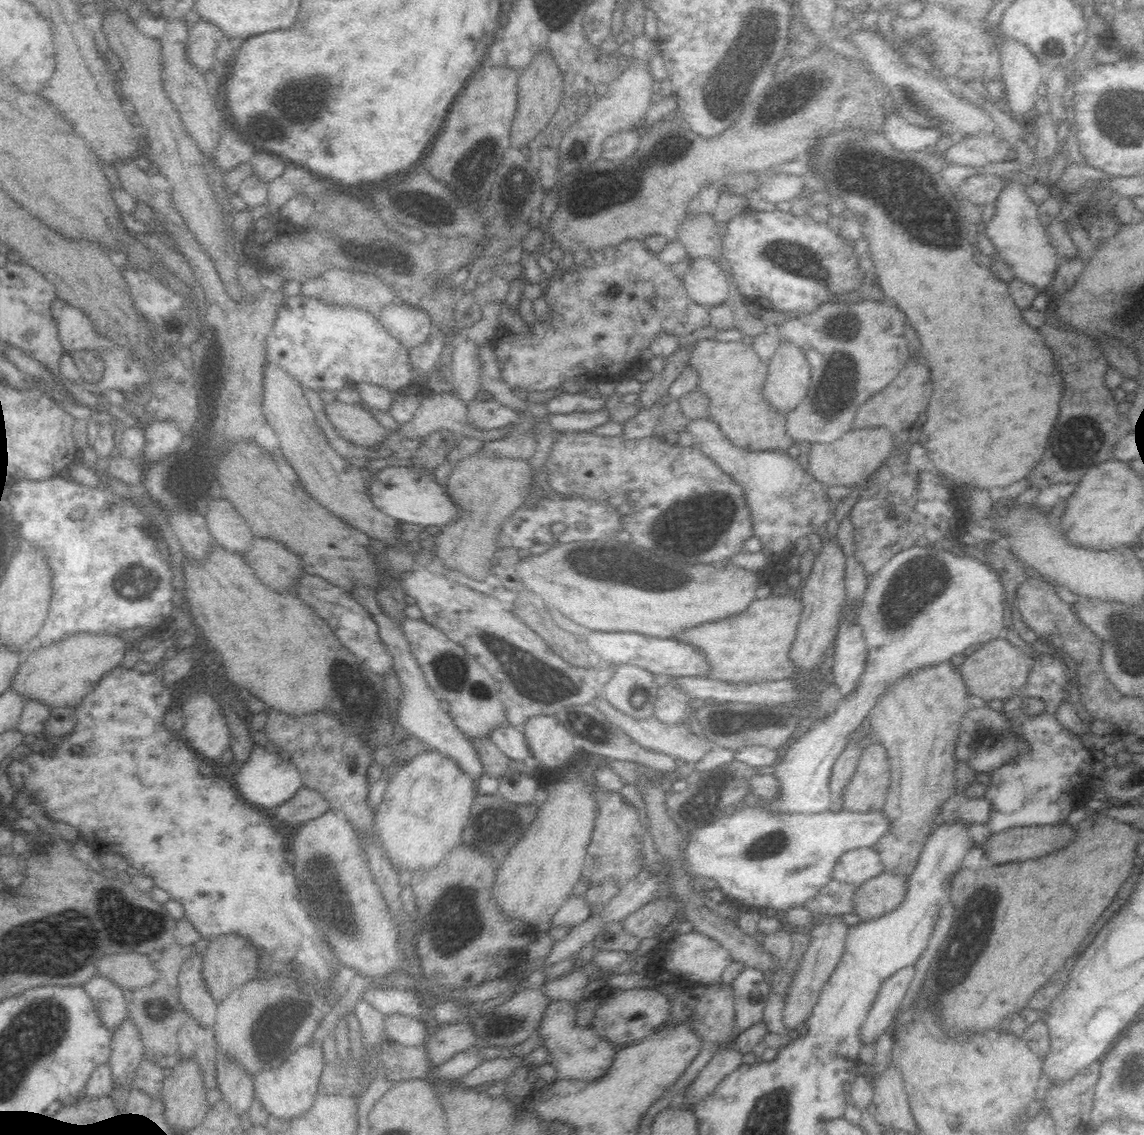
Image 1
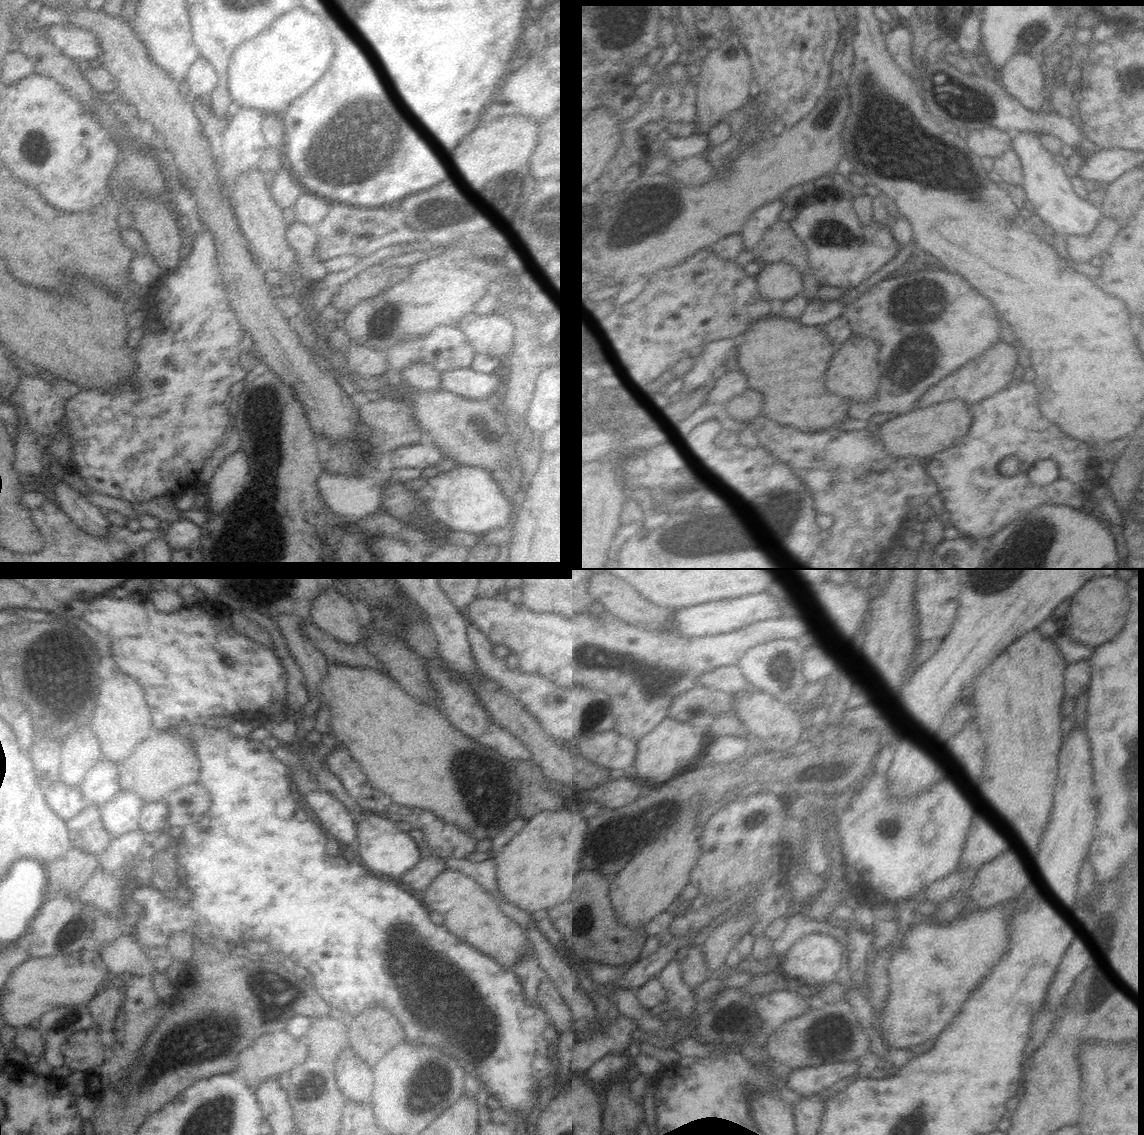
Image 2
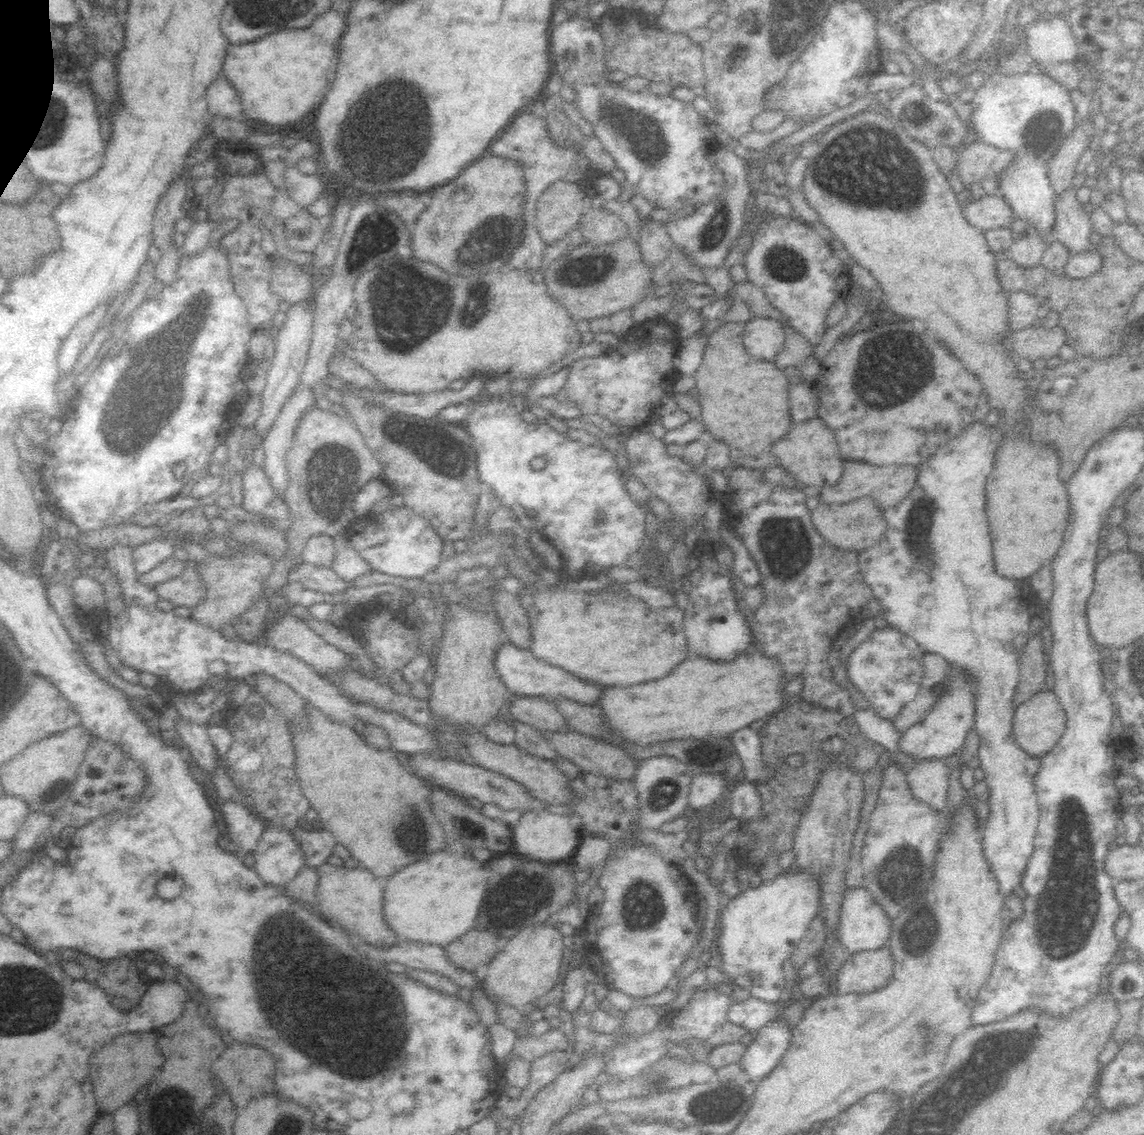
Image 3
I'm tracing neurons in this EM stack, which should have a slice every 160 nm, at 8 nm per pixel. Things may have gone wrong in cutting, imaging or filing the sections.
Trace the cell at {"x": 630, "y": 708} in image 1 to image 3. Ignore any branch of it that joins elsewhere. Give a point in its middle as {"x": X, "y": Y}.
{"x": 663, "y": 783}

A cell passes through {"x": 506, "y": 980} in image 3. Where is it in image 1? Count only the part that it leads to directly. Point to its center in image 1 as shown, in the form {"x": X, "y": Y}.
{"x": 543, "y": 868}

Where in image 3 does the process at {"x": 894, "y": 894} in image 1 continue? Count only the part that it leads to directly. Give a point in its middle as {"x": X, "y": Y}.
{"x": 866, "y": 972}

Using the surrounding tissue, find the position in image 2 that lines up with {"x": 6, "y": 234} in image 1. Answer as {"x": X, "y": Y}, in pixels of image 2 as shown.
{"x": 40, "y": 343}

